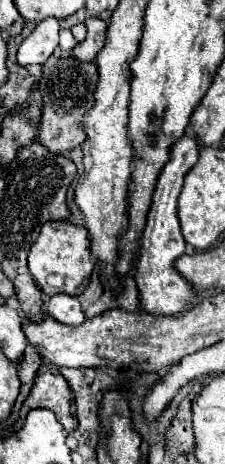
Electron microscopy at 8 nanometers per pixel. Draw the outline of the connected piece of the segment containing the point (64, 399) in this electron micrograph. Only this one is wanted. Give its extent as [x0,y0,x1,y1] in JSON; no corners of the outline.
[20,365,78,433]

